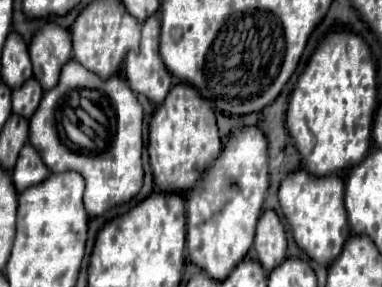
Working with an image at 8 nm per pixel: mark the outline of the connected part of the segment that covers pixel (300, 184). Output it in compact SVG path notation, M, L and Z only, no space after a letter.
M304 171L290 173L278 191L280 207L290 223L296 245L316 263L332 265L340 255L348 233L348 217L344 217L344 183L336 177L308 177Z

